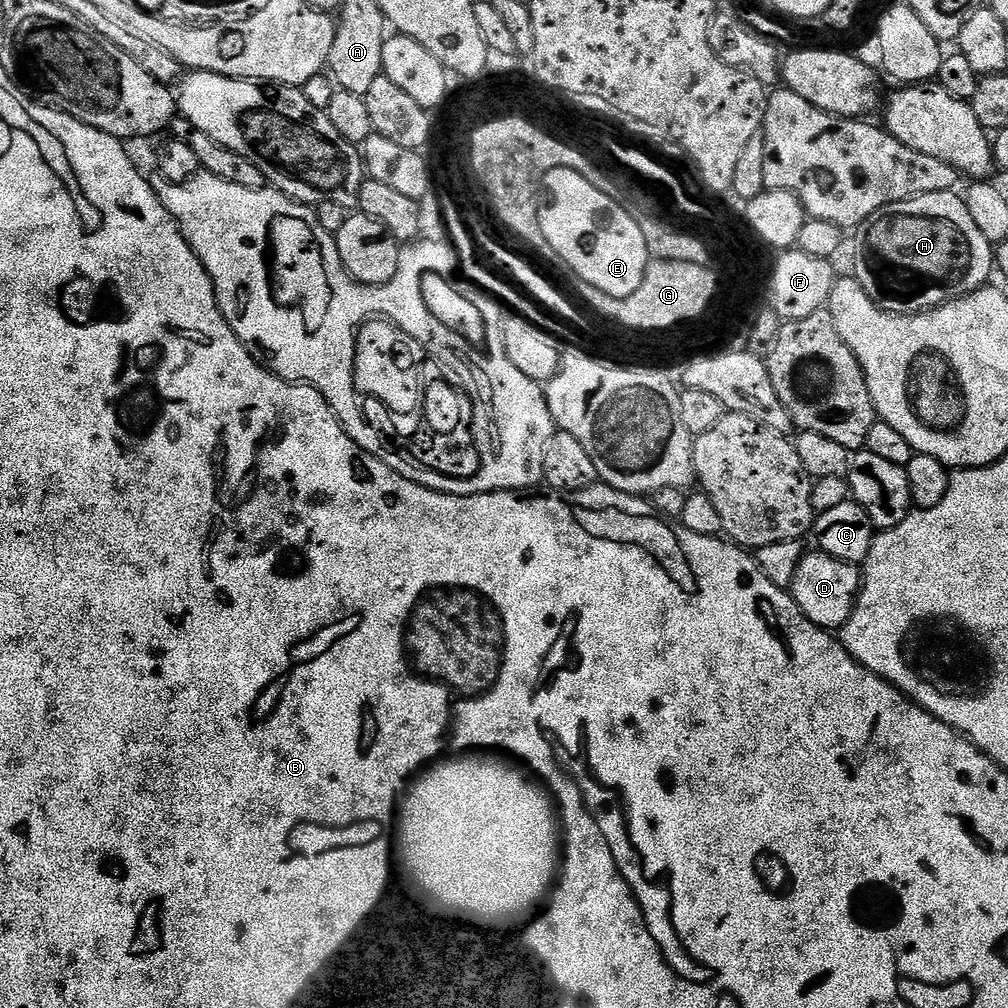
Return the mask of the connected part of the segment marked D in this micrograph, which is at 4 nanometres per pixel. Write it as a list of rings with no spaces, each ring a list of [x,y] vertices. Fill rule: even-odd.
[[[813,550],[801,560],[794,574],[790,596],[795,607],[800,609],[800,615],[809,624],[825,630],[840,630],[854,610],[861,583],[862,572],[857,565],[846,564],[841,560],[830,558],[825,552]]]

